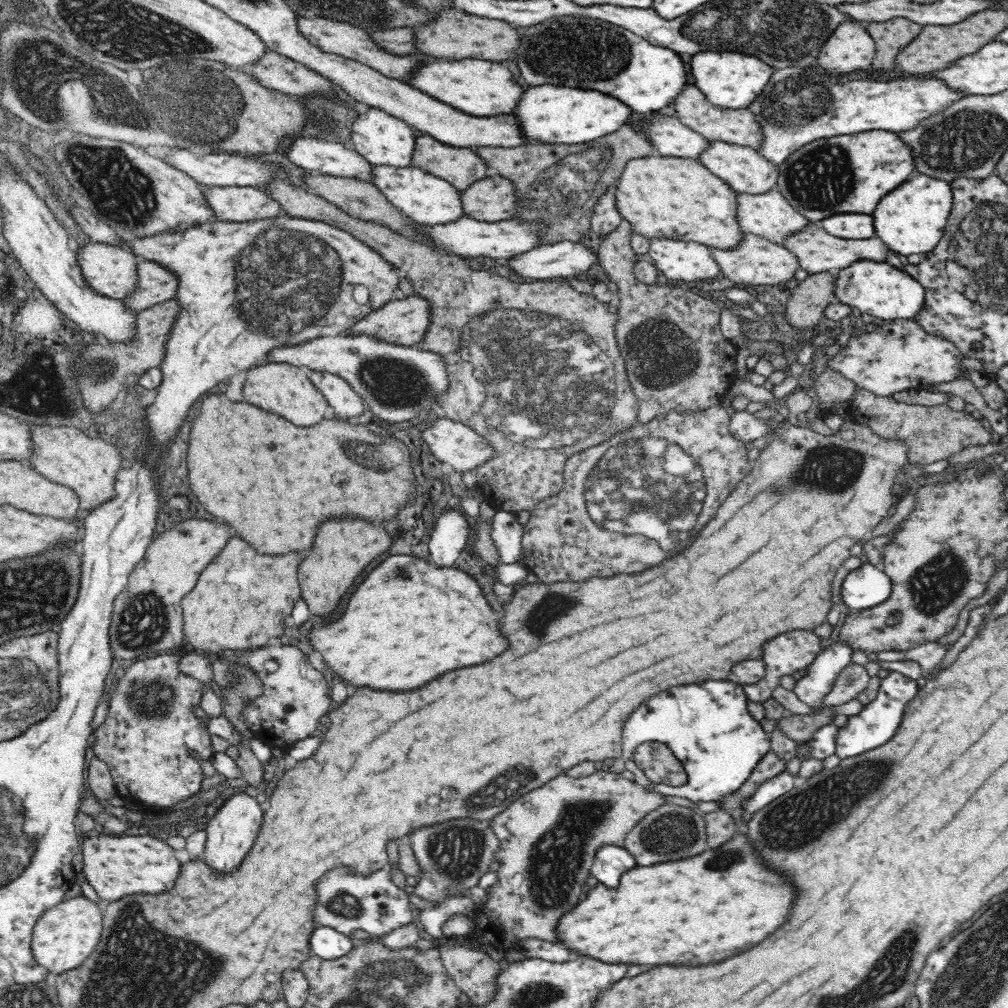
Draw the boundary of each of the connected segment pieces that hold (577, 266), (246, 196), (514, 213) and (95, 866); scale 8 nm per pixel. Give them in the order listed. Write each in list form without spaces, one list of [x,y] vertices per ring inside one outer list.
[[[562,241],[549,245],[540,245],[527,253],[513,256],[505,261],[508,270],[518,272],[520,278],[537,279],[570,279],[579,274],[587,273],[594,265],[600,264],[598,252],[594,252],[588,245],[581,242]]]
[[[253,186],[204,187],[203,193],[219,221],[248,222],[286,215],[266,190]]]
[[[502,175],[486,177],[461,193],[466,217],[483,222],[516,219],[520,210],[515,184]]]
[[[87,835],[80,839],[82,852],[82,873],[94,888],[97,895],[104,900],[116,901],[128,894],[158,894],[172,888],[180,862],[174,858],[174,849],[166,841],[149,835]]]

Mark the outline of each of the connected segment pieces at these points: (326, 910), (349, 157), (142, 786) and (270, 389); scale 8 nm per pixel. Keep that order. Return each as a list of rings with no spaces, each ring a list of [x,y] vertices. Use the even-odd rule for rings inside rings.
[[[384,866],[382,870],[369,874],[367,877],[356,875],[354,871],[338,868],[338,870],[328,872],[318,882],[316,888],[318,888],[318,900],[320,900],[320,904],[316,906],[316,922],[318,922],[318,925],[337,930],[342,934],[349,935],[354,930],[364,930],[372,939],[380,939],[390,931],[410,924],[414,920],[414,914],[412,914],[412,908],[410,908],[409,896],[404,889],[399,888],[392,881],[390,866]]]
[[[298,137],[284,149],[288,150],[288,158],[306,171],[373,184],[374,165],[359,152],[347,149],[336,141]]]
[[[162,652],[125,668],[122,678],[118,679],[110,692],[108,716],[95,730],[95,757],[108,765],[117,794],[125,801],[132,801],[134,808],[144,812],[172,808],[180,801],[202,792],[201,784],[205,776],[199,760],[210,760],[215,753],[212,734],[195,713],[201,708],[203,685],[179,669],[181,658],[176,653]],[[194,754],[198,754],[200,759],[193,757]]]
[[[266,363],[252,367],[247,372],[242,392],[246,402],[254,402],[261,409],[270,406],[270,410],[276,410],[276,414],[288,418],[296,426],[312,426],[324,420],[329,405],[305,368],[284,363]]]

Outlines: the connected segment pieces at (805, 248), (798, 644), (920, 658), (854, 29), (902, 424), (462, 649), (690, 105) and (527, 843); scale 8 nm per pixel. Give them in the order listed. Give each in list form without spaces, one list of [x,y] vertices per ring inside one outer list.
[[[812,222],[799,233],[785,238],[785,247],[798,257],[802,270],[811,274],[831,271],[837,273],[859,260],[888,262],[888,246],[878,238],[846,240],[828,234],[817,222]]]
[[[793,630],[788,634],[776,636],[772,642],[764,646],[762,659],[766,663],[766,674],[761,682],[757,684],[743,685],[748,700],[764,703],[771,698],[773,690],[780,684],[780,678],[786,674],[794,674],[797,670],[807,668],[814,662],[814,659],[823,651],[821,638],[809,630]]]
[[[926,642],[908,650],[888,650],[882,652],[882,660],[914,660],[920,666],[920,675],[926,682],[932,680],[932,670],[944,658],[946,650],[944,645],[934,642]]]
[[[846,21],[827,38],[816,62],[828,75],[845,76],[870,68],[875,44],[859,21]]]
[[[856,388],[850,406],[844,412],[844,419],[868,425],[882,439],[902,441],[906,444],[908,462],[913,465],[948,459],[967,446],[988,444],[991,438],[989,427],[976,414],[954,411],[948,404],[921,406],[897,402],[892,396],[878,396],[862,388]]]
[[[390,556],[352,594],[346,612],[332,624],[314,628],[310,640],[324,654],[326,664],[354,686],[378,690],[414,690],[436,676],[462,666],[474,666],[500,656],[508,650],[508,640],[498,628],[498,616],[486,602],[478,582],[456,568],[436,568],[414,556]]]
[[[686,86],[680,98],[671,109],[680,122],[683,122],[688,128],[695,130],[710,142],[724,142],[734,146],[749,147],[760,152],[764,146],[763,126],[756,119],[756,115],[744,108],[740,110],[721,109],[720,106],[712,105],[708,98],[696,86]]]
[[[602,769],[584,778],[572,778],[562,772],[540,790],[524,794],[492,818],[492,831],[498,837],[498,850],[494,854],[494,861],[500,864],[497,881],[486,889],[482,904],[471,916],[474,927],[465,942],[438,946],[448,974],[468,996],[472,1007],[486,1006],[499,989],[498,966],[486,949],[492,946],[506,953],[526,938],[556,942],[558,920],[580,902],[582,886],[590,878],[592,858],[598,849],[622,846],[628,833],[647,814],[670,803],[665,797]]]

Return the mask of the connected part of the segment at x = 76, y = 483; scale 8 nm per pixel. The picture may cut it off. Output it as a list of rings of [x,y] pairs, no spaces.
[[[32,426],[31,433],[31,439],[35,448],[37,448],[35,455],[31,458],[32,467],[44,478],[71,488],[78,495],[80,509],[94,510],[117,495],[115,482],[119,470],[124,467],[124,460],[122,460],[118,447],[114,444],[108,443],[100,437],[86,435],[80,429],[74,427]]]

